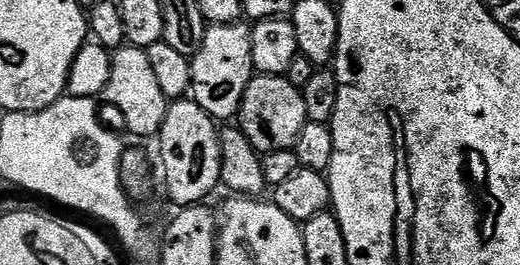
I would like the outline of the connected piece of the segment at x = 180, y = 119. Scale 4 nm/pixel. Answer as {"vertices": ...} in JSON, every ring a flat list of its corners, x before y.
{"vertices":[[192,99,172,102,159,134,161,169,165,172,165,189,174,206,195,205,221,185,221,134,219,125,199,103]]}

